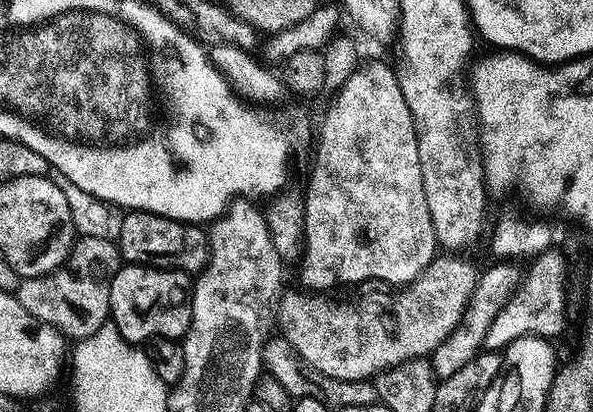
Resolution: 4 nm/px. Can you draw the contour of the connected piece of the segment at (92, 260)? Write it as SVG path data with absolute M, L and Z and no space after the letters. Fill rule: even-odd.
M81 244L75 245L74 250L68 255L68 261L63 269L55 270L53 274L45 278L21 279L16 291L18 302L42 326L52 326L69 339L72 337L78 338L74 340L85 340L88 336L92 336L92 332L96 332L96 328L100 328L111 317L110 302L104 302L102 310L86 310L84 306L80 306L80 302L76 302L76 298L80 298L80 292L84 292L84 294L92 292L90 296L100 296L100 292L102 292L104 296L110 296L110 286L104 284L104 282L106 282L106 276L114 278L112 272L117 272L118 269L104 268L102 264L106 264L106 260L102 262L101 254L102 252L98 248L87 250ZM64 278L70 280L66 284L72 284L72 280L74 280L74 284L76 284L76 294L74 296L66 298L58 290L50 292L52 288L58 288L58 286L52 286L52 280L56 280L56 284L60 284L58 280L64 280ZM74 304L78 304L78 306L74 306Z

